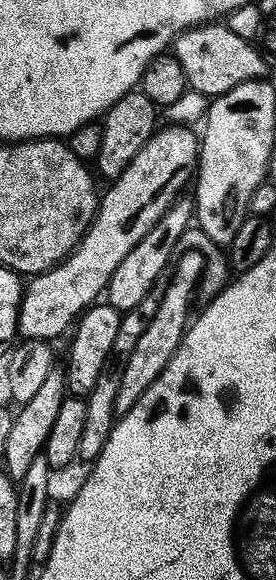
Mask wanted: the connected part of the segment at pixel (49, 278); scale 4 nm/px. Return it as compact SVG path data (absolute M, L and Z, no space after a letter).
M172 123L166 127L168 129L156 128L145 147L133 155L124 169L118 170L115 185L102 190L95 218L79 240L78 247L62 263L44 273L34 274L26 282L23 302L19 305L20 338L51 343L54 337L70 330L79 314L100 300L121 259L125 259L125 255L149 235L149 227L180 200L179 188L187 181L183 172L196 168L201 141L194 128Z

